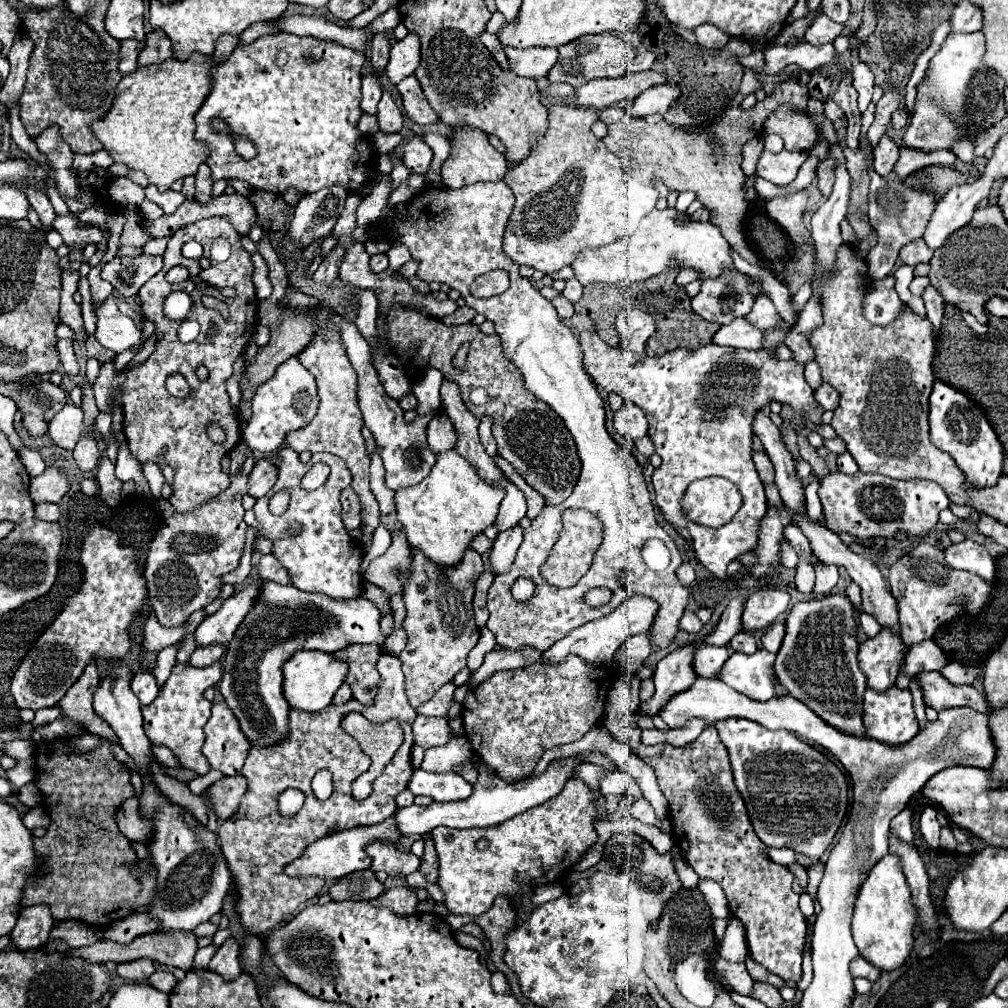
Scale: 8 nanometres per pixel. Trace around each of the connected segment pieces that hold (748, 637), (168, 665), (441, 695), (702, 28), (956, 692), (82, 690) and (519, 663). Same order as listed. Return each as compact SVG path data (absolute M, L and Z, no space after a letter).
M739 631L733 639L731 639L731 649L733 651L741 651L741 653L755 653L757 651L757 641L751 633L745 633L745 631Z
M175 643L175 645L165 647L165 649L159 653L159 657L157 657L157 665L155 665L155 671L153 671L159 689L162 688L168 679L173 665L175 665L175 661L177 661L177 653L179 653L179 649L181 649L181 643Z
M451 681L449 685L443 685L433 697L431 701L427 701L425 705L419 707L419 713L423 715L435 715L435 717L445 717L449 711L449 703L453 701L453 691L455 691L455 683Z
M699 25L693 31L697 35L697 43L705 49L721 49L729 41L729 35L725 35L721 29L713 25Z
M917 673L911 677L923 695L923 701L927 707L933 707L935 711L947 709L947 707L973 707L975 711L989 711L985 695L979 693L971 685L951 685L941 673Z
M93 663L93 667L87 667L85 675L81 675L81 679L77 679L77 683L65 693L65 699L61 699L57 707L61 709L61 717L73 719L83 727L87 727L87 731L107 737L109 727L105 719L101 719L93 709L93 695L97 687L99 687L99 675Z
M491 651L485 655L481 667L477 667L475 671L471 671L471 687L481 685L483 681L487 681L491 675L495 675L497 671L515 671L521 667L529 667L533 663L537 663L537 659L541 657L539 651Z

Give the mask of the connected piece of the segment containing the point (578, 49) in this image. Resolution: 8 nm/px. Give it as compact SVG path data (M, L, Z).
M599 33L599 35L585 35L581 39L575 39L573 43L559 47L559 59L549 71L549 81L563 81L573 87L579 87L591 79L597 77L621 77L629 71L629 63L635 59L637 49L631 41L625 41L611 33Z

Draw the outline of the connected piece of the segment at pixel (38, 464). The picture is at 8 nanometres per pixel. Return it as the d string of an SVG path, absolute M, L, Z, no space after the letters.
M25 447L19 453L19 457L21 457L21 461L23 461L23 465L25 465L25 469L27 469L27 473L31 477L37 477L37 475L41 475L45 471L45 461L43 461L43 457L37 451Z

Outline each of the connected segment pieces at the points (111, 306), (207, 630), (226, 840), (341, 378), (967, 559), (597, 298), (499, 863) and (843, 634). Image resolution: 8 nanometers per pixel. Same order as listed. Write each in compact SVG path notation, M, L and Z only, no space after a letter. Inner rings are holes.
M109 295L93 307L93 313L97 317L95 337L103 347L115 353L123 353L129 347L139 347L143 331L141 313L131 309L121 297Z
M259 581L245 587L241 593L231 595L217 613L207 615L203 619L203 623L195 631L195 647L207 647L213 643L229 643L241 619L249 613L249 607L253 605L253 595L257 595L255 591L257 583Z
M383 653L377 661L377 671L381 675L381 681L377 687L375 703L363 705L357 699L351 699L343 705L329 705L313 715L289 711L287 735L277 745L251 747L241 771L241 775L245 775L249 783L249 791L245 793L237 815L229 823L223 823L219 827L221 849L237 883L235 913L245 931L263 935L265 931L285 921L291 913L295 913L301 903L309 901L321 891L321 887L325 885L323 879L291 879L283 873L283 867L297 859L307 845L321 839L331 827L351 829L357 825L375 825L377 821L381 823L397 811L395 797L407 789L413 775L411 725L417 713L405 699L405 677L401 673L401 661L395 655ZM349 711L357 711L373 723L387 723L389 719L395 719L405 733L403 745L397 749L383 773L375 779L373 793L363 801L357 801L353 797L351 785L361 773L369 769L371 759L361 751L357 741L343 733L339 727L341 719ZM319 769L329 769L333 775L333 795L327 801L319 801L311 791L311 779ZM289 787L301 789L305 793L305 805L297 815L281 817L277 809L277 797Z
M329 329L323 337L317 337L313 343L309 343L305 347L305 351L301 351L297 357L299 357L301 365L315 375L321 403L319 403L319 411L313 417L313 421L307 427L289 433L285 437L285 443L295 453L327 451L327 453L341 457L347 463L347 467L353 475L353 491L357 493L359 503L361 503L361 531L371 535L377 529L377 525L381 523L379 521L381 513L379 513L379 503L375 501L375 495L369 489L369 455L367 455L365 439L361 435L363 415L357 407L357 377L345 355L343 345L339 343L339 333L335 329Z
M965 539L959 545L945 547L945 553L947 553L947 561L953 567L971 571L971 573L979 575L981 579L985 579L989 585L993 585L995 561L993 561L993 557L987 553L987 549L983 545L979 545L973 539Z
M663 271L659 275L653 275L645 281L637 281L637 283L621 283L621 285L607 285L607 283L591 283L583 289L583 297L575 303L575 311L577 313L585 313L593 319L595 323L595 331L597 335L611 347L619 345L619 335L615 329L615 319L621 313L621 309L643 309L647 313L653 315L655 319L655 333L647 339L647 347L645 353L649 357L653 355L663 355L669 349L677 349L677 347L699 347L705 345L713 339L715 331L721 327L719 323L709 323L701 317L697 317L697 313L693 315L691 309L691 297L685 293L685 287L675 283L679 271Z
M573 777L565 783L563 791L557 797L551 797L543 805L531 807L525 813L519 813L505 823L489 829L449 829L449 827L437 827L435 829L435 847L439 855L439 879L437 885L441 887L445 895L445 907L453 915L471 915L479 917L487 913L495 901L497 895L515 897L519 893L517 879L529 887L535 889L543 883L555 883L573 863L597 841L597 833L593 827L595 821L595 797L585 781L579 777Z
M829 595L821 601L797 603L785 621L783 645L775 659L775 675L789 695L817 711L825 723L865 735L861 727L861 699L865 693L865 675L857 667L857 623L847 597Z

